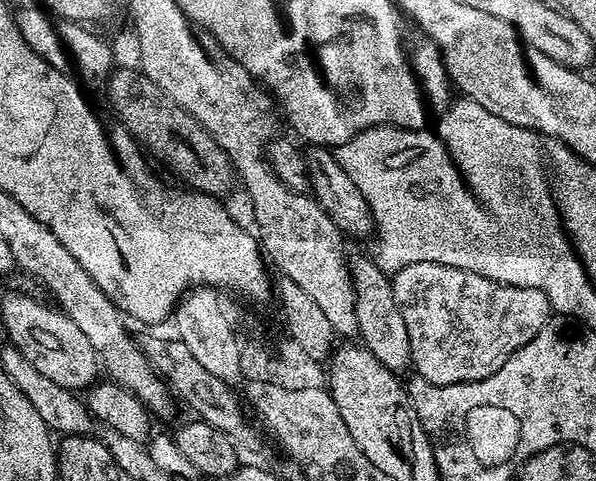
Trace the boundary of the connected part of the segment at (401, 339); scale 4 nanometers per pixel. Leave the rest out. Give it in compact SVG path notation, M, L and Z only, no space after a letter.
M355 254L348 260L350 275L353 279L354 303L356 304L358 336L362 344L377 357L383 366L396 375L410 370L412 348L409 342L409 331L402 318L396 296L393 295L390 276L377 267L372 256Z

